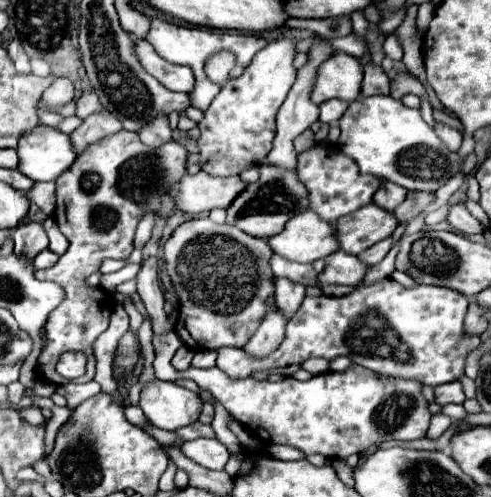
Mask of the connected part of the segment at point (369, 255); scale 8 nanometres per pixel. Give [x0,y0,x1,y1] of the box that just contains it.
[358,237,394,265]

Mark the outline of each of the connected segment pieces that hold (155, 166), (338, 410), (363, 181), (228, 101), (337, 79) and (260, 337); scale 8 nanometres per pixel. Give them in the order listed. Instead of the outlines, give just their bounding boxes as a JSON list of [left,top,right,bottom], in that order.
[[36,129,188,383],[154,333,432,459],[298,143,382,223],[200,39,296,177],[312,51,362,105],[242,307,286,359]]

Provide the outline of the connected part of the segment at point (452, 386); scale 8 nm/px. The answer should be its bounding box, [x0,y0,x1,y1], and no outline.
[434,381,464,405]

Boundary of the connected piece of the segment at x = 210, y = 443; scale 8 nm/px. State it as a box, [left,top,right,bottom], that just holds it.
[182,439,230,471]

